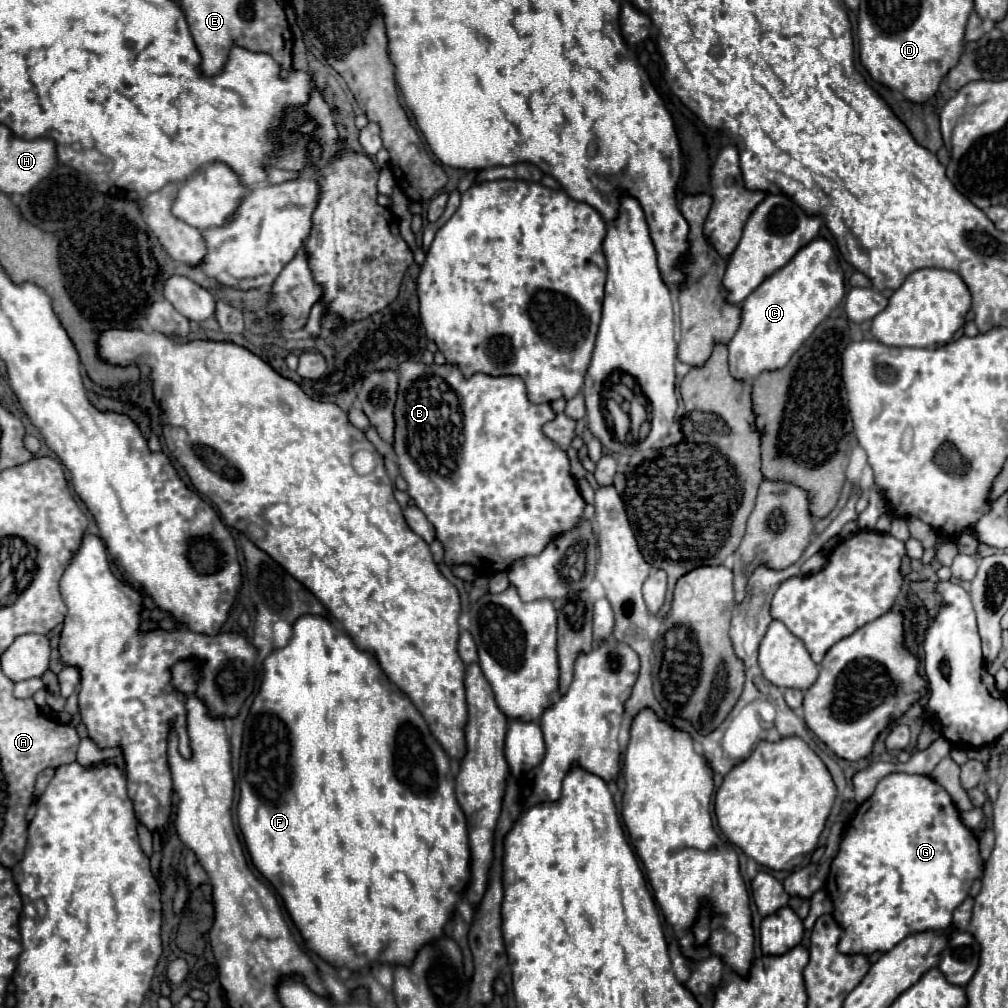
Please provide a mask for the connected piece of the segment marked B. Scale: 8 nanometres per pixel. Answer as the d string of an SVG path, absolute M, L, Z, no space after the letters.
M404 362L400 366L398 372L400 378L400 386L398 386L398 402L396 402L396 434L394 434L394 450L398 456L398 466L400 466L400 474L404 476L404 480L408 482L408 494L414 498L416 506L426 514L426 518L430 520L430 524L436 530L436 540L442 544L444 548L444 564L446 566L458 566L458 564L470 564L476 568L476 572L480 576L492 576L496 572L508 570L518 558L526 558L526 556L538 556L550 540L562 536L564 532L570 532L578 526L578 522L582 520L586 502L582 500L576 480L570 474L570 460L566 456L564 450L560 450L558 446L554 446L554 442L550 442L544 434L542 434L542 426L554 418L554 412L550 408L550 404L532 404L526 396L526 386L522 382L522 378L514 378L514 376L506 376L506 378L490 378L486 374L474 374L472 378L464 378L462 372L452 366L452 364L430 364L426 366L424 362Z

